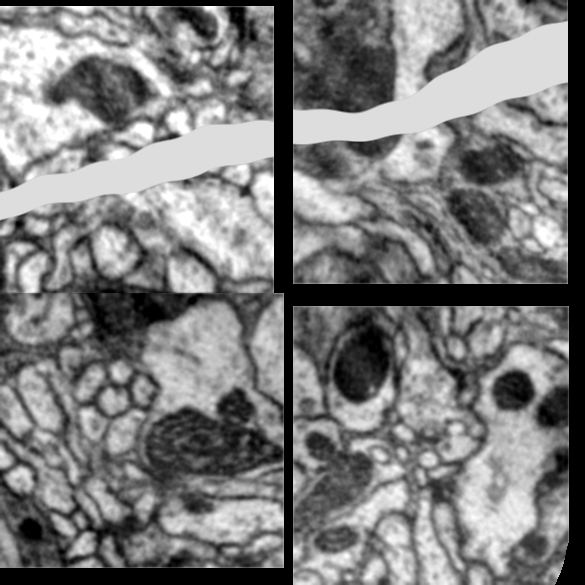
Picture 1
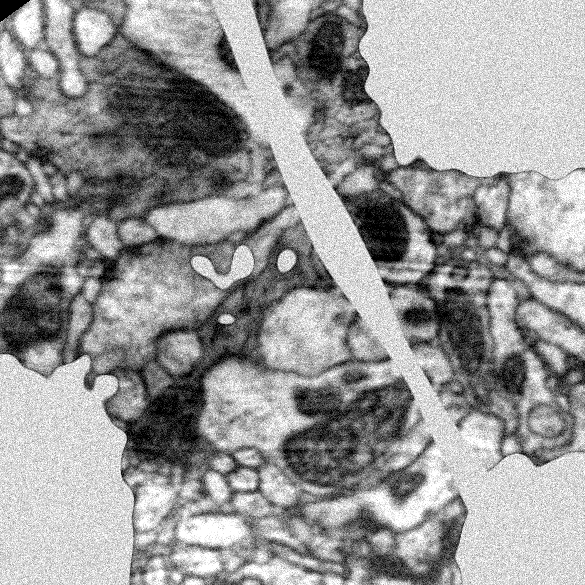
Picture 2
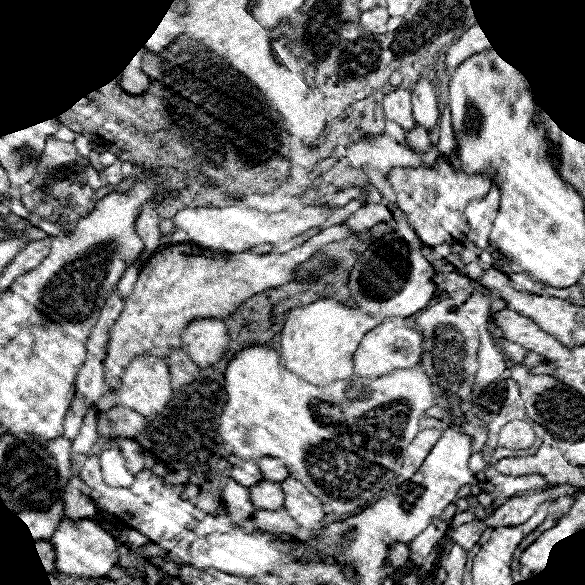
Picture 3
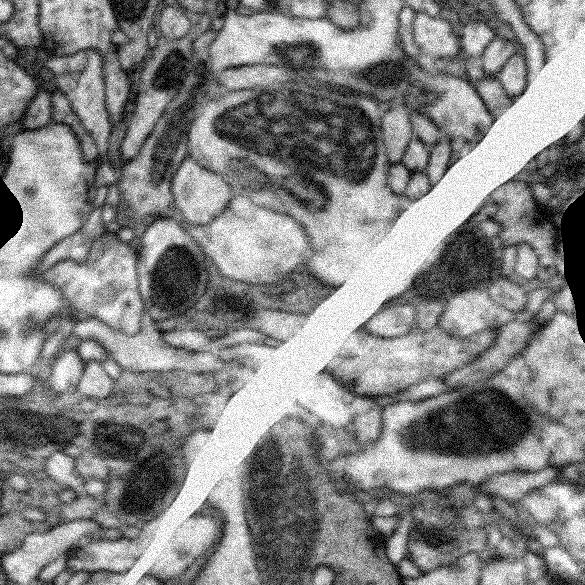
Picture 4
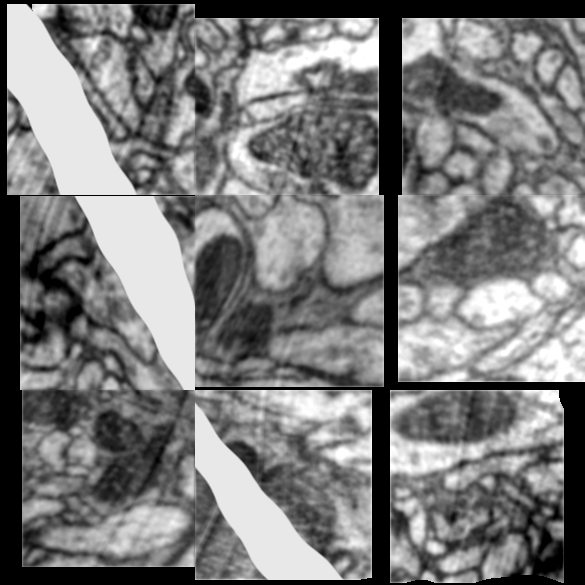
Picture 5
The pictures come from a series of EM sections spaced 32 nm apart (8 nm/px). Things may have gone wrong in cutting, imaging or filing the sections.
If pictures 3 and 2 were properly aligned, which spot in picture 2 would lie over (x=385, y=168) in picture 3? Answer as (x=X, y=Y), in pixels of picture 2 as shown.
(x=387, y=170)

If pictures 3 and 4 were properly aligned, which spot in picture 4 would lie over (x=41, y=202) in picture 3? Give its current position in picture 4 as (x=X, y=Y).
(x=470, y=525)

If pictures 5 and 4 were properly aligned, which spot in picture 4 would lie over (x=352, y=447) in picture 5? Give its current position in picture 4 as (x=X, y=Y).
(x=348, y=460)

